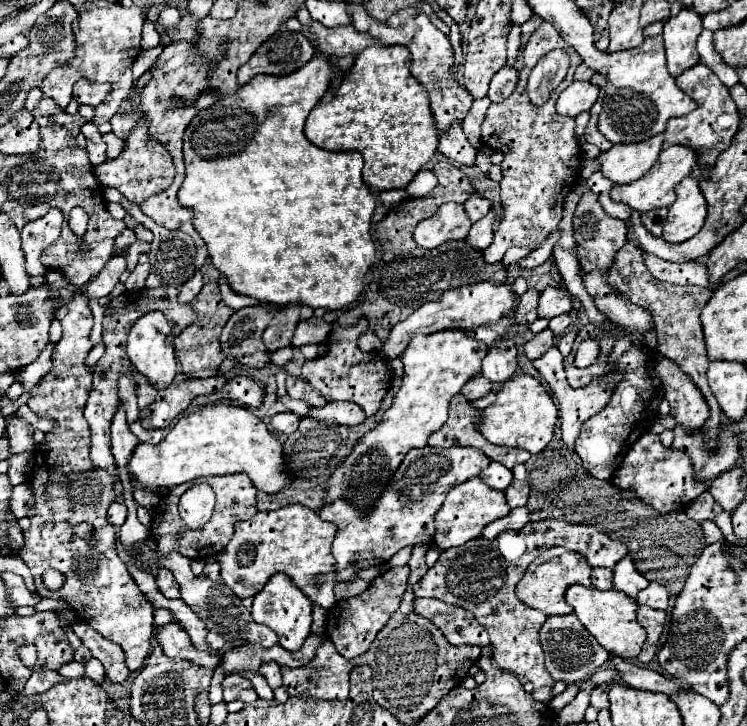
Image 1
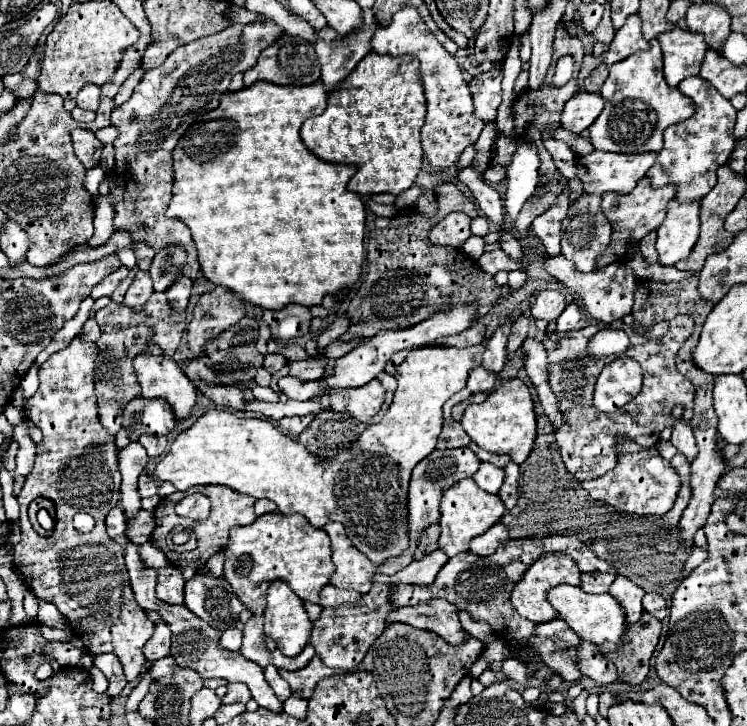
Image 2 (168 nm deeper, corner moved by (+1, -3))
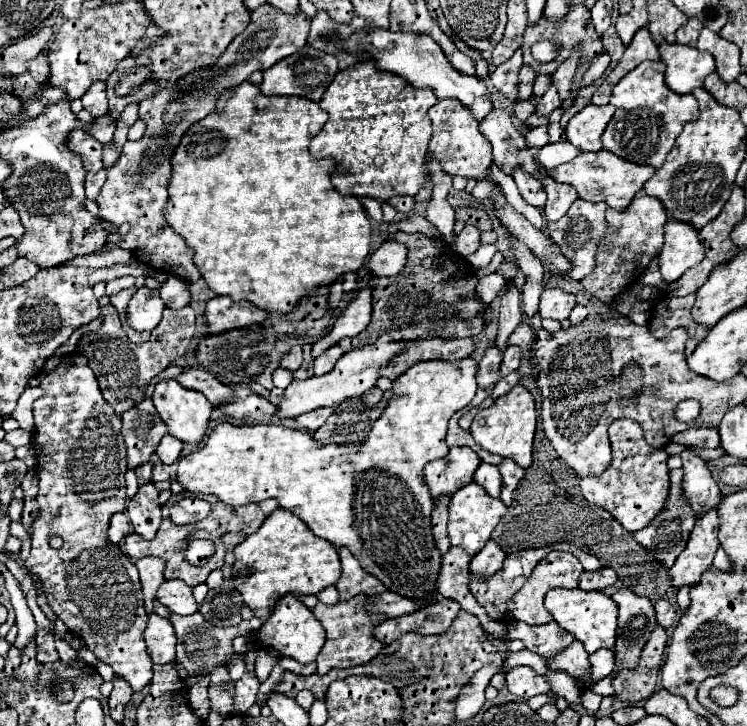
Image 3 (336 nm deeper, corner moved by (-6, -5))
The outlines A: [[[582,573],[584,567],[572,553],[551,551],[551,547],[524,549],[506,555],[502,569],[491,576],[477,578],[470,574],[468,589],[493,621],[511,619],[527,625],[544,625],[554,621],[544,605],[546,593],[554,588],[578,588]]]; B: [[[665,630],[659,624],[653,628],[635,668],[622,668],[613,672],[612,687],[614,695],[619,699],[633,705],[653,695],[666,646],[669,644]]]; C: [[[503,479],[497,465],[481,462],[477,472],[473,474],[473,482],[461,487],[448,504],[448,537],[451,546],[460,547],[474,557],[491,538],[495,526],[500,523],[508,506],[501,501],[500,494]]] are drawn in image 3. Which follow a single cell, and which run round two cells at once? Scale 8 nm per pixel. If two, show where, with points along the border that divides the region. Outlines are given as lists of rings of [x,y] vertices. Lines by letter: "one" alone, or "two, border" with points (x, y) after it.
A: two, border (551, 551), (534, 567), (531, 574), (507, 601), (507, 610), (510, 618)
B: one
C: two, border (473, 482), (477, 482), (491, 496), (499, 498)

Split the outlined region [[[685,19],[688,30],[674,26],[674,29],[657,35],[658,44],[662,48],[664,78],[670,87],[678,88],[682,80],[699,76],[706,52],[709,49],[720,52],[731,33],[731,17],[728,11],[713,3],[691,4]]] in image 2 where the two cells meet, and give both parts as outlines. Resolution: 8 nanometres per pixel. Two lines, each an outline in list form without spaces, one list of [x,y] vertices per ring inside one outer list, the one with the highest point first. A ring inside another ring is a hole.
[[[709,2],[691,4],[685,19],[689,31],[701,33],[709,49],[720,52],[731,33],[731,17],[726,9]]]
[[[674,26],[674,29],[657,35],[657,40],[662,48],[663,72],[668,86],[678,88],[682,80],[699,76],[709,50],[701,33]]]

